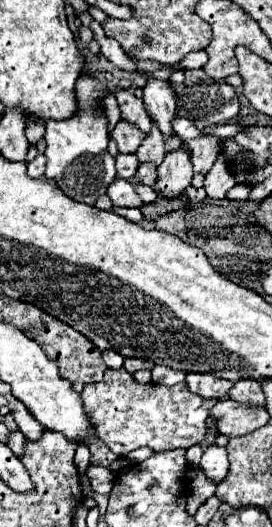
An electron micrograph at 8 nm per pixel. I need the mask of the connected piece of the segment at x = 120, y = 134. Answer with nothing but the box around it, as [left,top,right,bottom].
[111,121,145,153]

